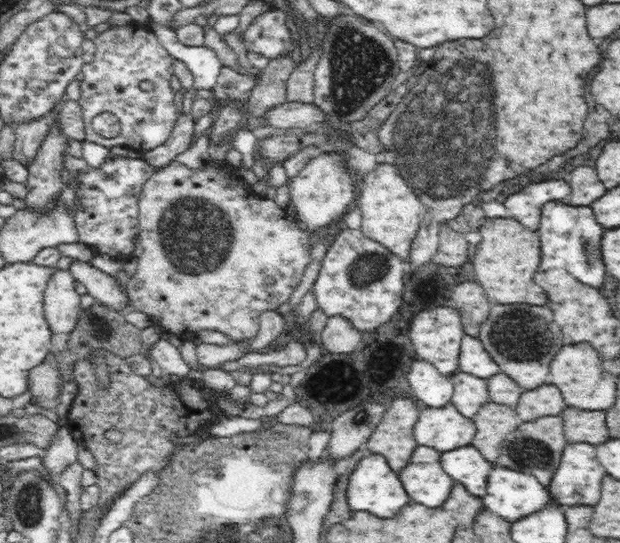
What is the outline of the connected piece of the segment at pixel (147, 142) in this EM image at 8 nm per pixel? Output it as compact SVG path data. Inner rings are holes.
M135 21L127 26L110 27L95 37L93 41L96 46L96 53L93 60L85 63L82 68L81 94L78 99L82 108L84 128L88 128L86 140L108 149L113 148L113 146L124 146L139 152L149 151L151 148L165 144L171 135L173 126L177 123L178 110L180 109L178 94L171 88L169 81L173 76L174 58L168 50L161 46L152 30L145 24ZM101 112L111 112L118 118L121 131L117 136L113 138L102 137L91 127L91 120Z

